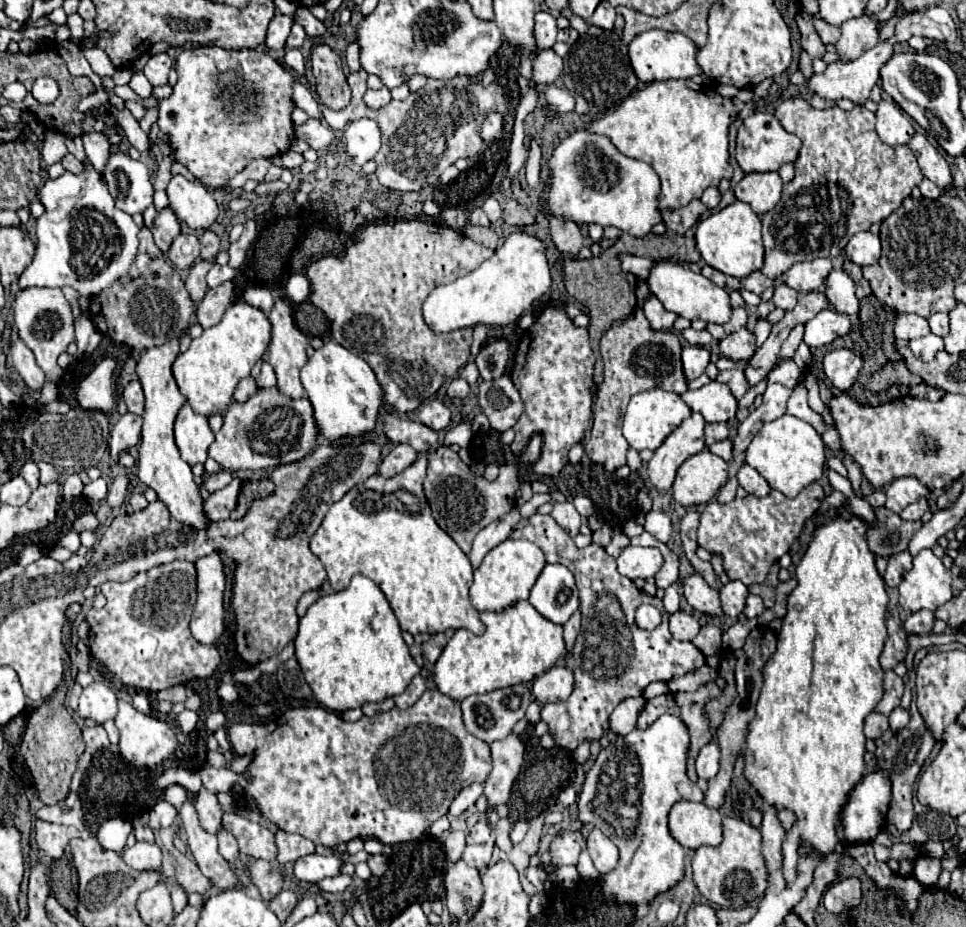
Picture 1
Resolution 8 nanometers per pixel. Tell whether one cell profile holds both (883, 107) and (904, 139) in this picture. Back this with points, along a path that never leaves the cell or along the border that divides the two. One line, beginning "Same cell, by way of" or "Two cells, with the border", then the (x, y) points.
Same cell, by way of (891, 123)

